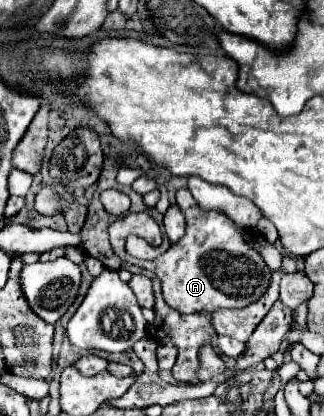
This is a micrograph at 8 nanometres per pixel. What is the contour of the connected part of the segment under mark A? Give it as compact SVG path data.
M188 189L176 191L176 205L186 215L184 237L152 261L138 261L138 267L152 271L162 283L164 301L180 313L212 309L242 309L256 303L268 289L272 271L238 231L236 223L220 211L202 211Z

